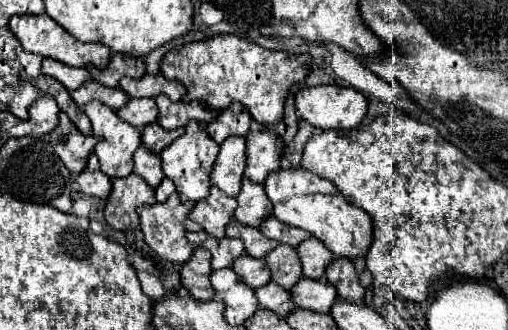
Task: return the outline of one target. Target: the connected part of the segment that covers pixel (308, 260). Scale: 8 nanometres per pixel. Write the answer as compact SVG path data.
M307 238L297 246L297 254L303 264L303 276L319 280L325 274L325 268L333 262L333 252L317 238Z

